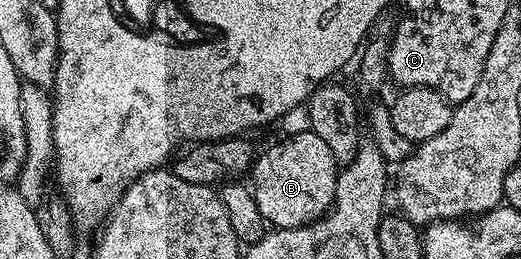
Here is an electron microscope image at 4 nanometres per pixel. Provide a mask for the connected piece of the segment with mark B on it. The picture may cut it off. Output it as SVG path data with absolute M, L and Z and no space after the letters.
M314 131L286 136L279 141L262 154L260 152L254 160L249 175L251 190L266 224L275 229L297 228L320 219L333 206L339 164L331 149L324 143L323 137L319 137Z

